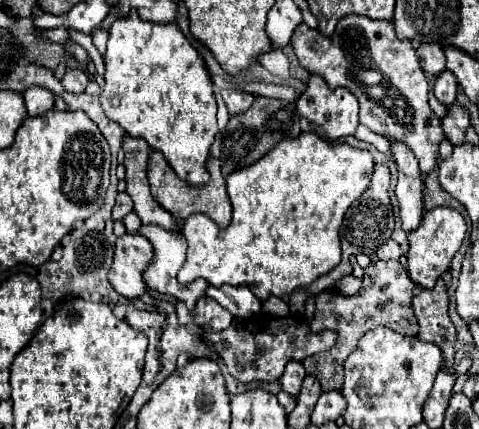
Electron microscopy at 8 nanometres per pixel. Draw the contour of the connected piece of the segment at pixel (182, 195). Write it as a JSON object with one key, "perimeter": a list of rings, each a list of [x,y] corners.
{"perimeter":[[[152,151],[148,157],[148,181],[150,181],[150,191],[154,195],[154,199],[168,211],[172,213],[172,217],[176,219],[186,219],[192,213],[204,213],[210,219],[214,219],[218,223],[218,227],[226,227],[230,223],[232,217],[232,205],[230,205],[230,197],[226,193],[226,179],[220,173],[220,161],[216,161],[214,157],[208,159],[208,171],[210,171],[210,181],[206,185],[194,187],[188,185],[186,181],[178,179],[174,169],[166,163],[164,155],[158,151]]]}

